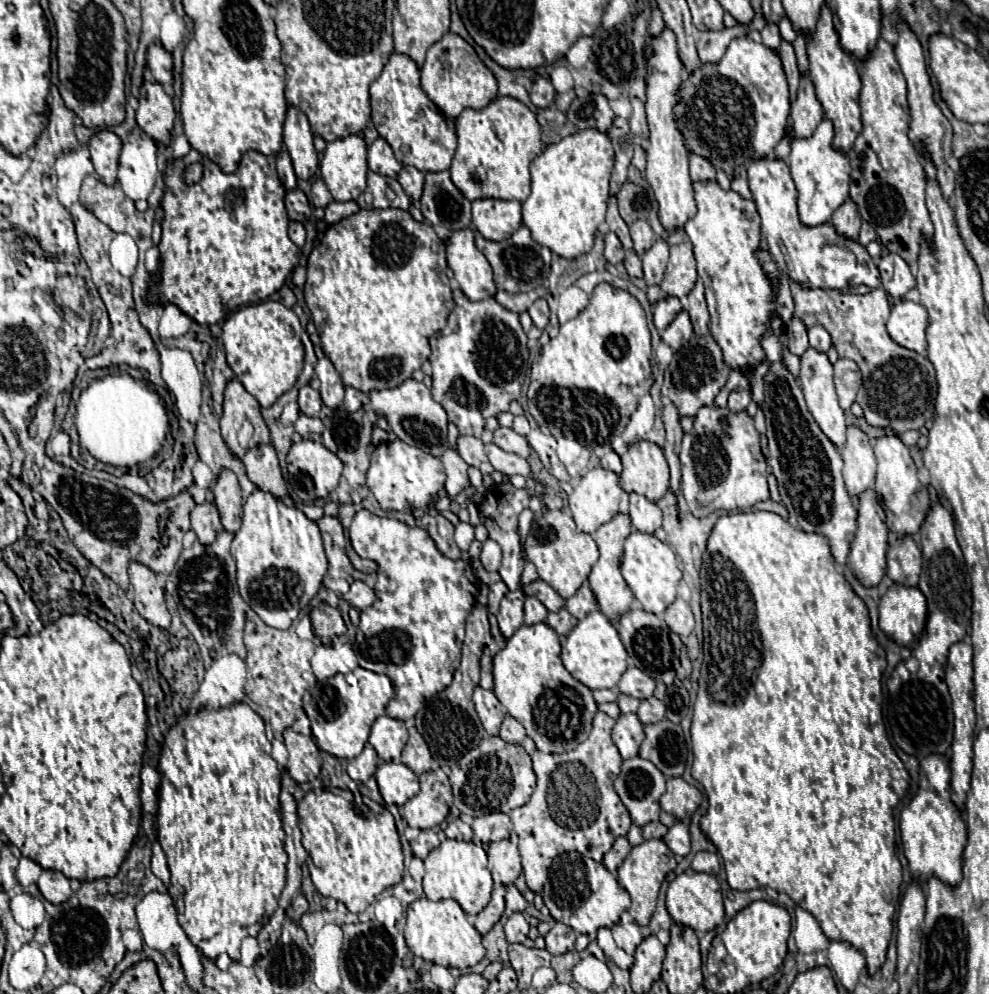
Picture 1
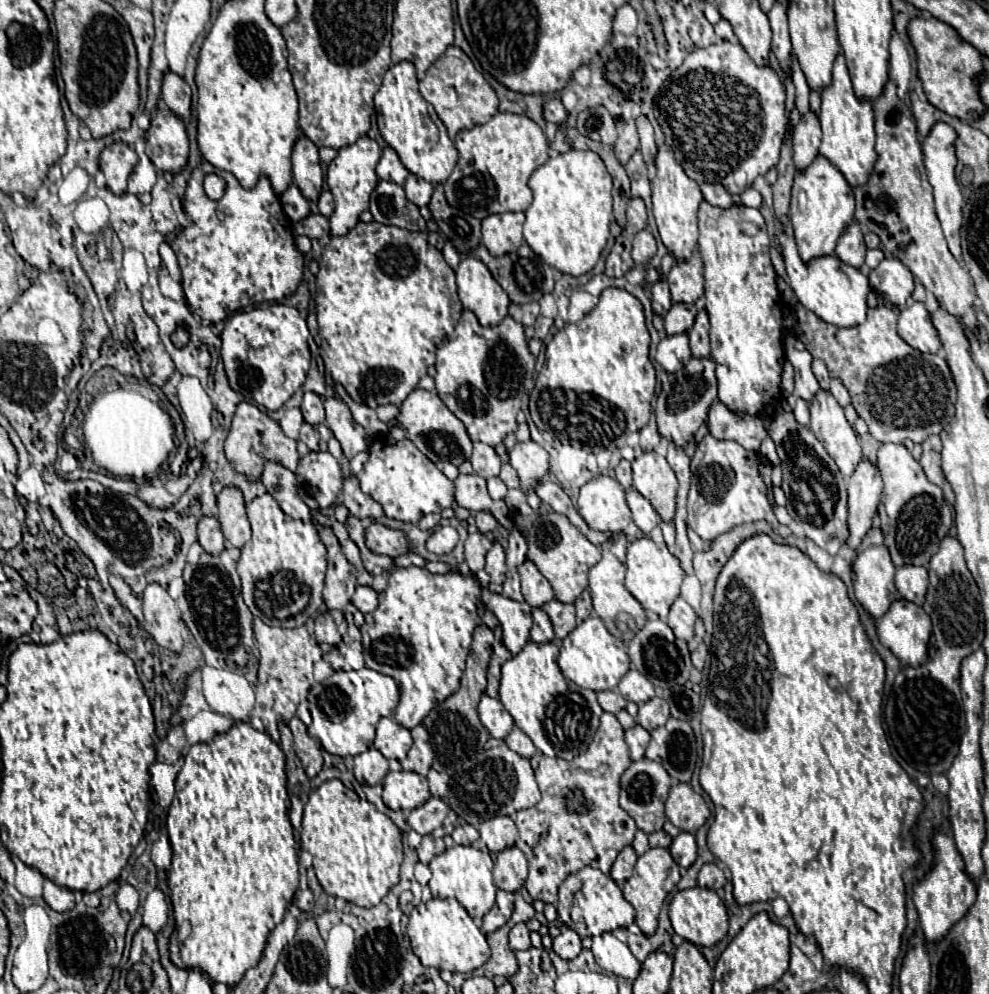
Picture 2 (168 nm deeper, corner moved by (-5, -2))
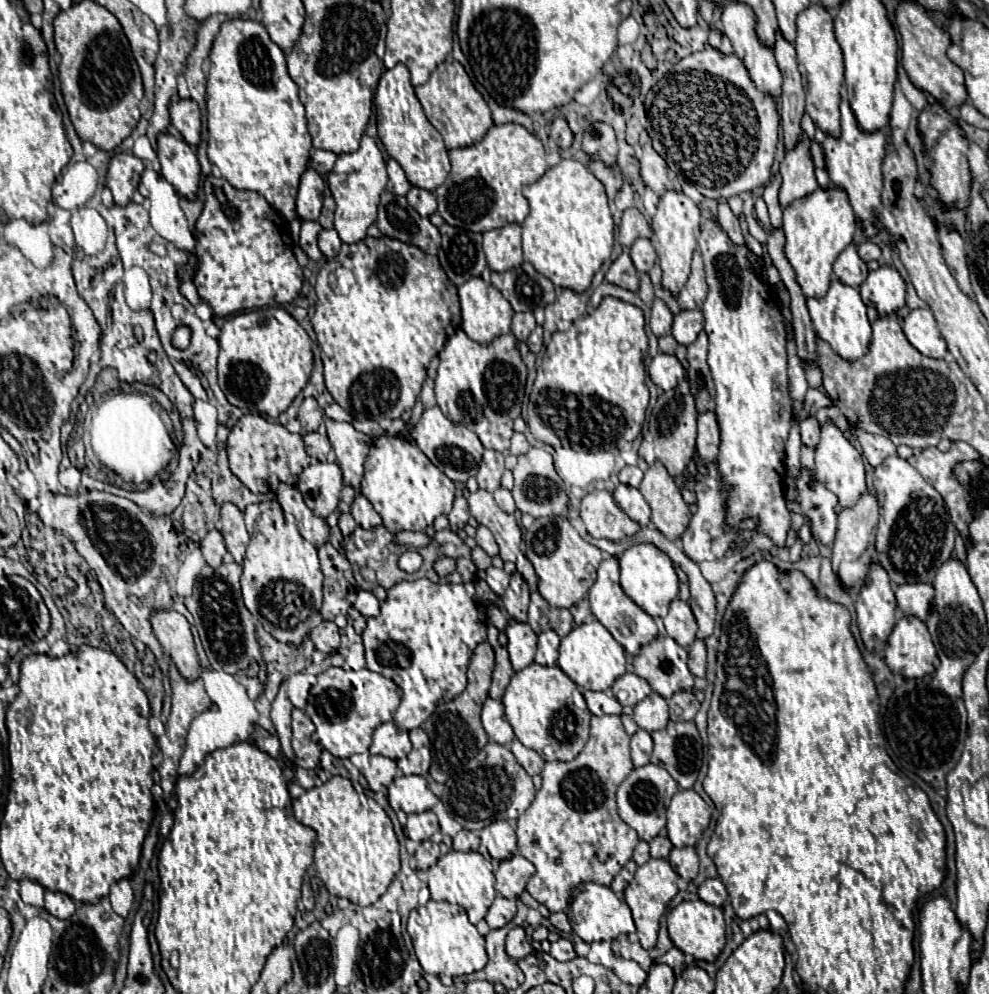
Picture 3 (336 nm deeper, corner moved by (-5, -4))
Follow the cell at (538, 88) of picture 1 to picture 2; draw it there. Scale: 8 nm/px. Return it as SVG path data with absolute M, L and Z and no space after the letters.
M549 99L549 101L545 101L545 105L543 105L543 117L545 117L545 121L553 121L557 125L563 125L565 119L567 119L567 111L565 111L561 99Z

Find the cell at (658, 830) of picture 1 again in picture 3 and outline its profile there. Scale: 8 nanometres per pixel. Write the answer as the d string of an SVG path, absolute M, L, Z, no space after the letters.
M655 837L649 845L651 845L651 857L653 859L667 859L669 851L673 849L673 845L667 837Z

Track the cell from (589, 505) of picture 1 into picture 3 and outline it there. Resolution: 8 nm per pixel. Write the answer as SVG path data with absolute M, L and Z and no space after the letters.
M593 491L581 499L581 519L595 539L621 541L635 535L641 527L613 501L609 491Z

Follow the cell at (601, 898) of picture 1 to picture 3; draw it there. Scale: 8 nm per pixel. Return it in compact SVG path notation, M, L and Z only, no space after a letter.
M581 883L571 897L571 905L567 909L569 921L573 931L585 941L613 941L619 935L629 935L635 931L635 923L631 917L631 911L623 899L619 899L609 887L599 883Z

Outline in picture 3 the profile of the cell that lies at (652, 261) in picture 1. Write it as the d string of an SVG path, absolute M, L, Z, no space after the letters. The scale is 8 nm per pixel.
M661 299L653 301L653 309L651 309L651 319L649 319L649 327L653 331L655 337L663 337L663 335L671 335L671 323L673 323L673 315L667 309L667 305Z

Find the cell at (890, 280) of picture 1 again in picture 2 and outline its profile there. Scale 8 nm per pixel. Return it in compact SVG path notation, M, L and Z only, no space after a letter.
M883 259L869 273L871 287L885 297L891 305L903 307L907 297L913 293L913 275L899 259Z

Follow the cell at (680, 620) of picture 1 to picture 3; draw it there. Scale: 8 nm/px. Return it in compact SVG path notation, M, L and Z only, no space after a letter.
M675 599L669 605L669 613L663 619L663 625L667 629L667 635L673 637L681 647L689 647L695 641L695 633L697 633L697 621L691 613L689 603Z

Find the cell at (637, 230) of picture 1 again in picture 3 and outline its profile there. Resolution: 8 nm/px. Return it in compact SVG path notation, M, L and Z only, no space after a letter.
M637 239L633 243L633 247L629 249L629 255L635 263L637 273L649 273L651 267L655 265L655 261L657 261L657 253L655 253L649 239Z

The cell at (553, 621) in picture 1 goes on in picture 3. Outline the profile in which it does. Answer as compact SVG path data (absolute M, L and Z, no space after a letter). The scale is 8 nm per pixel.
M531 591L531 603L529 603L529 621L531 629L535 633L553 629L559 637L565 637L573 627L573 617L567 609L551 607L537 591Z

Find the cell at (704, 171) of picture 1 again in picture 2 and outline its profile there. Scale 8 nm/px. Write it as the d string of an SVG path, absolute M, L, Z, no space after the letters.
M703 183L703 185L701 185L701 191L703 191L705 201L709 201L711 205L729 207L729 205L733 203L731 195L725 191L725 187L723 187L721 183Z

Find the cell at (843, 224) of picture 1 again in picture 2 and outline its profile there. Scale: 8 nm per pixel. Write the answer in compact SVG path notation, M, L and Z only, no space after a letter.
M853 219L847 227L845 233L839 237L835 253L841 261L853 265L853 267L863 267L863 259L865 259L865 241L863 241L863 229L857 223L857 219Z

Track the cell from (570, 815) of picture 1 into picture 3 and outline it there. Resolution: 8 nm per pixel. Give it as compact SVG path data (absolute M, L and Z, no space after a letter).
M601 715L591 717L589 741L585 749L573 761L551 761L543 767L543 787L537 791L531 807L517 819L517 847L519 853L535 865L535 875L529 879L527 891L539 903L543 903L549 911L565 911L571 901L571 893L579 883L599 883L611 885L613 877L623 869L623 865L631 859L635 845L639 843L633 827L625 825L621 817L617 817L615 791L617 785L631 773L633 763L629 755L629 735L625 733L619 715Z

